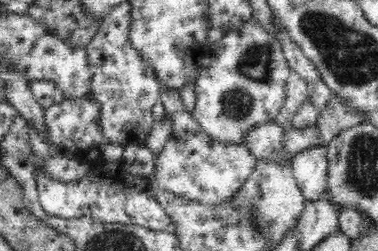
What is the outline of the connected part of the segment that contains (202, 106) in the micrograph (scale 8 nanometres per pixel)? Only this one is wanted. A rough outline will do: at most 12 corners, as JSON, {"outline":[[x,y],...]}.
{"outline":[[250,19],[197,59],[194,119],[243,144],[272,122],[291,69]]}

